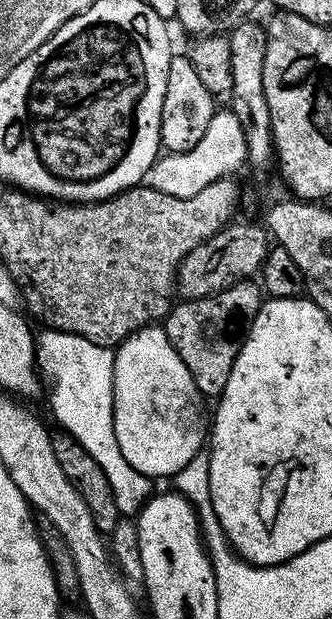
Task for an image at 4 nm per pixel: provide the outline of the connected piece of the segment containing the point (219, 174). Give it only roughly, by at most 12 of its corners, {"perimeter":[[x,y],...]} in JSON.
{"perimeter":[[216,109],[184,154],[164,153],[149,184],[197,196],[247,162],[243,126]]}

